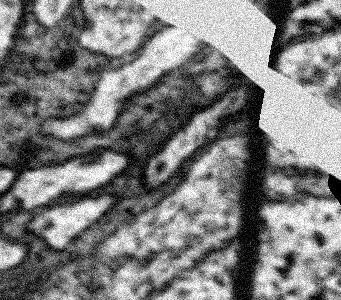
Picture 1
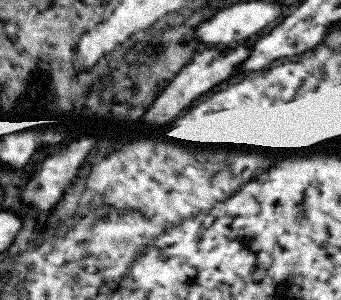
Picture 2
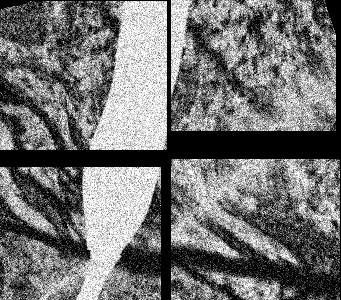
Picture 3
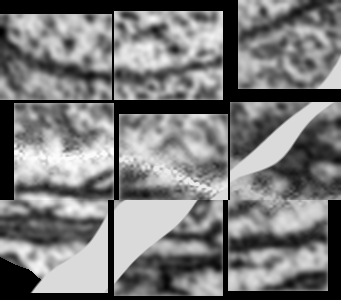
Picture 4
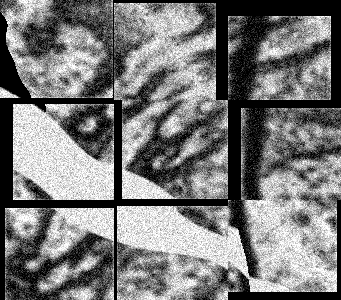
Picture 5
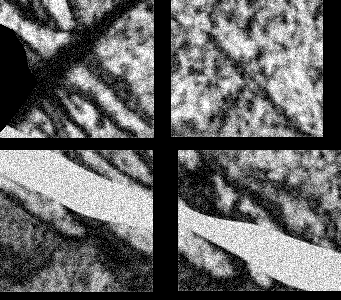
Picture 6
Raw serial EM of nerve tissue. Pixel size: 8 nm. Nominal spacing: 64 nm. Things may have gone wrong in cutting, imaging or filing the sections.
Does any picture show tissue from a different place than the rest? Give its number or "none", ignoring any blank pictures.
none

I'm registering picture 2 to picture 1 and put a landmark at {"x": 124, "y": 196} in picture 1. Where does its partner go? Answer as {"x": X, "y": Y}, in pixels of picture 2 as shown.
{"x": 86, "y": 151}

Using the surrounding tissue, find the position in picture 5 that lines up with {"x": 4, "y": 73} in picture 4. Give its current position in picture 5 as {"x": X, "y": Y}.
{"x": 340, "y": 140}

